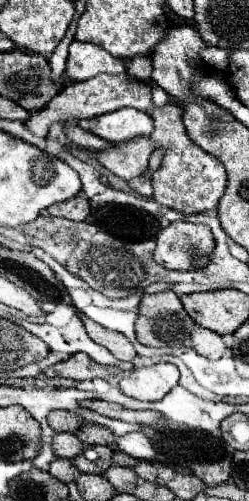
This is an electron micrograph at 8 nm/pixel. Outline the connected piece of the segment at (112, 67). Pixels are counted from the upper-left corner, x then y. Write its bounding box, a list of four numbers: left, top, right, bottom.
[66,40,126,82]

